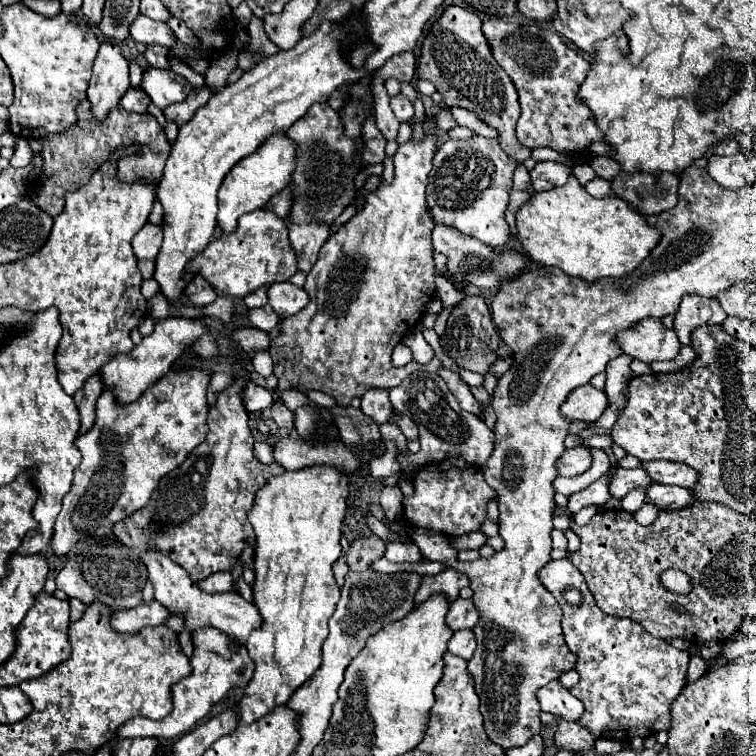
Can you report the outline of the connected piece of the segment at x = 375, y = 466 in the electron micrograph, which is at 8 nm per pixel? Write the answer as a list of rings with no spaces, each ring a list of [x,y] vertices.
[[[383,439],[386,453],[369,464],[370,474],[375,478],[388,477],[400,473],[400,466],[397,462],[397,447],[394,442]]]

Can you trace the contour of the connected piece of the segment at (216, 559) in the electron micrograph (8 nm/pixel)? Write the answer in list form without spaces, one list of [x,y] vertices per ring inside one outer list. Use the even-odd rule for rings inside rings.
[[[236,364],[236,380],[232,386],[228,386],[226,390],[222,390],[216,398],[216,404],[210,406],[208,410],[208,434],[204,438],[202,444],[198,444],[186,458],[186,462],[182,466],[178,466],[176,470],[172,470],[170,474],[166,474],[166,478],[162,478],[162,482],[156,486],[154,494],[150,496],[150,502],[136,510],[130,518],[126,518],[124,522],[118,522],[114,526],[114,536],[118,542],[122,542],[124,546],[130,546],[138,552],[142,550],[160,550],[162,554],[170,556],[176,564],[180,564],[194,582],[200,582],[204,578],[208,578],[210,574],[216,572],[230,572],[236,566],[236,560],[240,556],[240,552],[246,546],[252,546],[256,542],[252,526],[246,522],[246,512],[252,508],[254,504],[254,496],[256,492],[276,474],[282,474],[284,468],[278,464],[262,464],[258,462],[258,458],[254,458],[252,452],[252,444],[254,438],[248,430],[248,412],[242,404],[242,386],[248,384],[248,380],[244,378],[246,370]]]

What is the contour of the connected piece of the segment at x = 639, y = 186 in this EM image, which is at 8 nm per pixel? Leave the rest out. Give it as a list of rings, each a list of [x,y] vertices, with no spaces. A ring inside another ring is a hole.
[[[664,172],[662,178],[652,174],[618,174],[612,190],[632,202],[642,214],[658,214],[670,210],[678,202],[678,176]]]

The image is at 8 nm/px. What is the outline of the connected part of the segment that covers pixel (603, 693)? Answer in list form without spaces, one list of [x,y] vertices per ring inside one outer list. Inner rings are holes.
[[[550,560],[546,566],[538,570],[540,582],[548,588],[548,592],[558,600],[558,604],[564,610],[562,618],[562,630],[568,648],[578,656],[576,672],[580,674],[580,682],[570,690],[582,704],[584,714],[580,716],[578,724],[588,728],[596,738],[608,738],[608,740],[632,740],[636,736],[646,738],[650,734],[656,734],[660,730],[670,728],[670,706],[680,694],[680,690],[686,684],[686,668],[690,662],[690,654],[684,650],[676,650],[664,640],[652,638],[648,632],[642,630],[640,624],[628,620],[628,618],[612,618],[606,616],[590,596],[590,590],[580,574],[580,570],[570,560]],[[566,588],[578,588],[582,592],[582,602],[578,606],[572,606],[564,600],[562,592]]]

